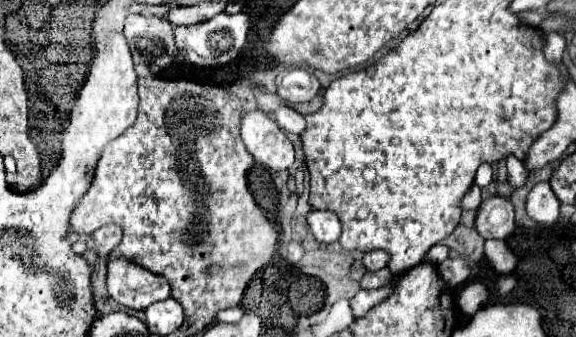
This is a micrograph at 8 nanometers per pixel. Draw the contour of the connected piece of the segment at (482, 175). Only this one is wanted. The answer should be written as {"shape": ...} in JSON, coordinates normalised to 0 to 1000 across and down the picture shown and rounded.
{"shape":[[[837,487],[837,499],[830,499],[830,510],[826,510],[826,546],[833,558],[840,558],[840,552],[847,552],[854,540],[854,522],[858,522],[854,493],[851,487]]]}

